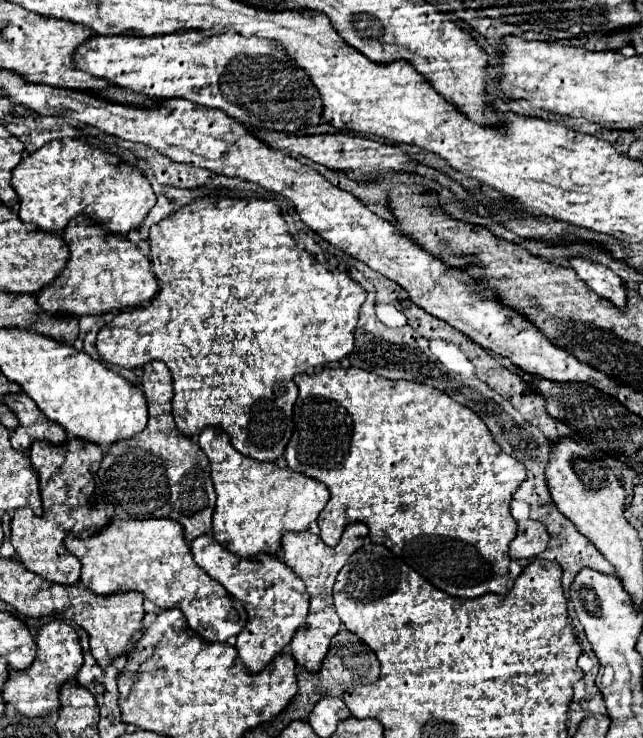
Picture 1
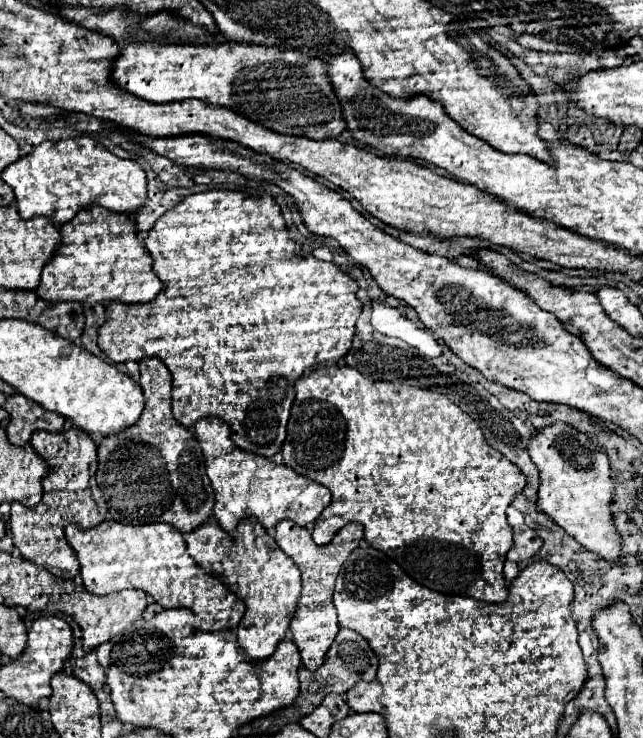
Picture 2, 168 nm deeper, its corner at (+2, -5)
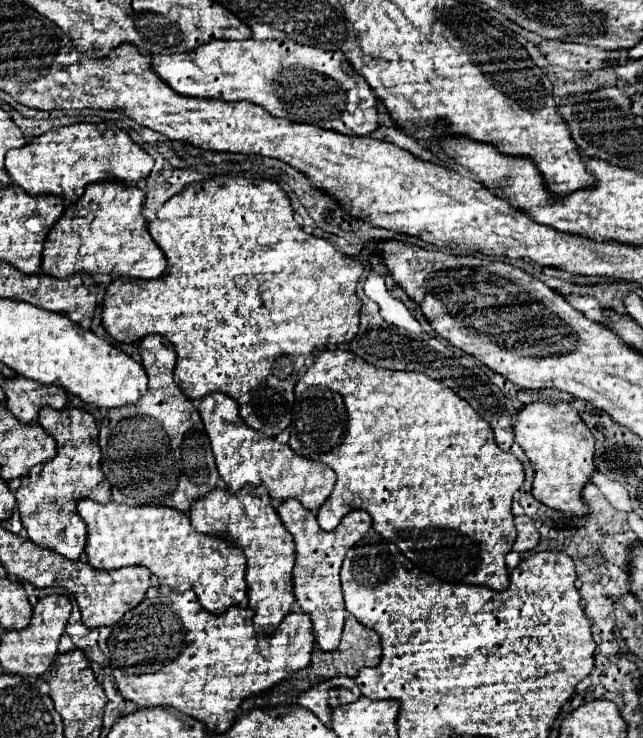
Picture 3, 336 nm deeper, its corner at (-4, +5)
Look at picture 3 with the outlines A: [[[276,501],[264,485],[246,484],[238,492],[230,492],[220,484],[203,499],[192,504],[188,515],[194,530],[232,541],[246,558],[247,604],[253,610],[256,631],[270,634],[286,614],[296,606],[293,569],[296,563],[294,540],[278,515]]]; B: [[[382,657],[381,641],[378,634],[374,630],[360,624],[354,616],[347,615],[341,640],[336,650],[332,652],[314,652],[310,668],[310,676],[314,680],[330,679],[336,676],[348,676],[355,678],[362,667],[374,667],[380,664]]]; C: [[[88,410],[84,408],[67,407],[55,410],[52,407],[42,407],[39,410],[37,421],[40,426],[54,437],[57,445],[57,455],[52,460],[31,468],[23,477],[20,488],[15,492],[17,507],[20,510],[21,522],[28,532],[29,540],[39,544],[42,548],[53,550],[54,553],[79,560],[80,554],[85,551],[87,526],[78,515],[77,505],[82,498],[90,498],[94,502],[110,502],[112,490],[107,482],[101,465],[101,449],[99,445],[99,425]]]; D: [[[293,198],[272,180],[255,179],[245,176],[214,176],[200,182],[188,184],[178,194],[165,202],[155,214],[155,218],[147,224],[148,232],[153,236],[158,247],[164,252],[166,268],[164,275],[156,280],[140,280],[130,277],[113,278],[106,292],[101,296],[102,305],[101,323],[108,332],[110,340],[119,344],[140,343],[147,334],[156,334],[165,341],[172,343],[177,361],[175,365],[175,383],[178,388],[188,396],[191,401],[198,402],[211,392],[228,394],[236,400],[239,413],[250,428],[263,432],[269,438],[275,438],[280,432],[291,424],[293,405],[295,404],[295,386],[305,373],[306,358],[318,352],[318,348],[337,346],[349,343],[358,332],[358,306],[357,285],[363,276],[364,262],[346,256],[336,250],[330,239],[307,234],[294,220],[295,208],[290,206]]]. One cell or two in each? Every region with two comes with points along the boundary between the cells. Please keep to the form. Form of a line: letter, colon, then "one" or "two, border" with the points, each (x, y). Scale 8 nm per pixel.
A: one
B: one
C: one
D: one

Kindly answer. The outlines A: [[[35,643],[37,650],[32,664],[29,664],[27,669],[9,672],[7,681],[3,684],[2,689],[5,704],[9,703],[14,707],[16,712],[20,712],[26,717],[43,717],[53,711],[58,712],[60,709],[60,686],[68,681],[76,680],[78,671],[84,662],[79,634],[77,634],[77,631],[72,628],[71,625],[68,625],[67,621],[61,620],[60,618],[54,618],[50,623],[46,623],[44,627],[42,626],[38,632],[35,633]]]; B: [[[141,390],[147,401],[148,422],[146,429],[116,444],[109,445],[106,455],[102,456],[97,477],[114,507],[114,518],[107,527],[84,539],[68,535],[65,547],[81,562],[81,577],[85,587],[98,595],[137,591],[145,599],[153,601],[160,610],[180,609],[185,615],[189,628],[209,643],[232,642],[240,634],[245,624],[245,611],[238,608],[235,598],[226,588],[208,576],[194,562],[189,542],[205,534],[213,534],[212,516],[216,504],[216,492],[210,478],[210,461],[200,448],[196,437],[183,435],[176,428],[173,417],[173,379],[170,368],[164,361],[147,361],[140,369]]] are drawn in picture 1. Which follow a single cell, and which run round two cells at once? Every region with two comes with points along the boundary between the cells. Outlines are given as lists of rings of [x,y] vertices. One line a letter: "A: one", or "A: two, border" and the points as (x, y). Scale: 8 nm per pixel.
A: one
B: two, border (114, 517), (125, 519), (166, 517), (175, 519), (181, 524), (184, 538), (188, 542)

